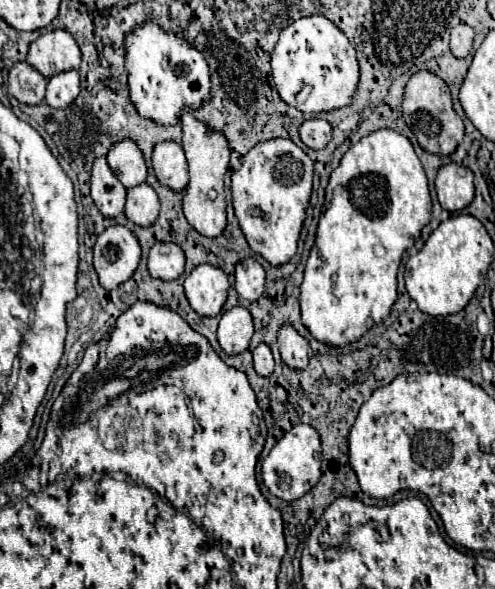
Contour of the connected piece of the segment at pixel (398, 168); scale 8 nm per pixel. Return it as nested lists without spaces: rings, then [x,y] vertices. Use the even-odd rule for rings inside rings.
[[[379,129],[349,147],[339,167],[331,173],[325,193],[325,211],[319,219],[317,239],[309,253],[301,283],[301,321],[317,341],[329,347],[345,347],[361,339],[371,325],[389,317],[397,299],[397,271],[401,257],[419,239],[429,217],[431,195],[427,177],[407,137],[391,129]]]

